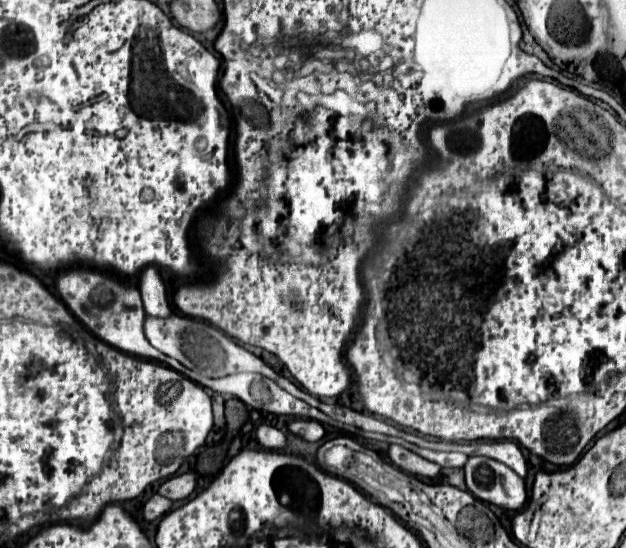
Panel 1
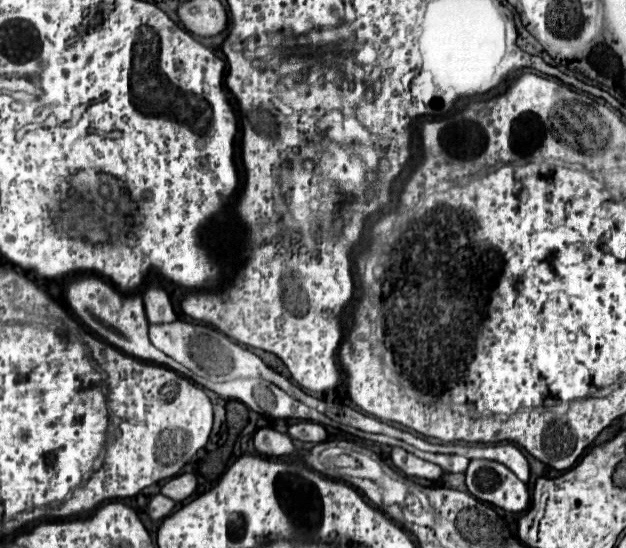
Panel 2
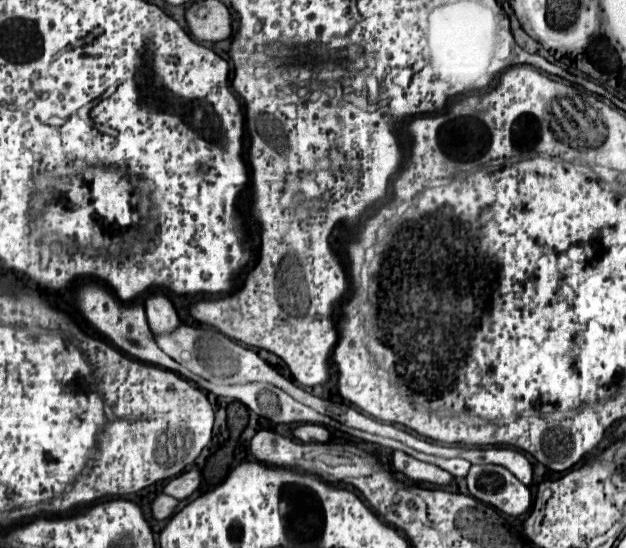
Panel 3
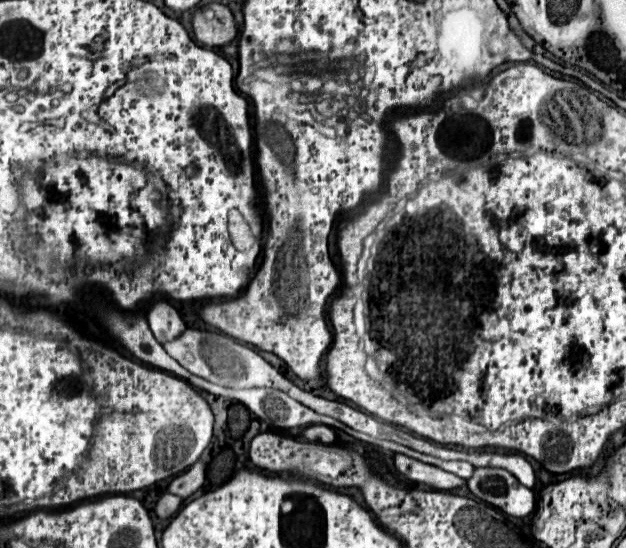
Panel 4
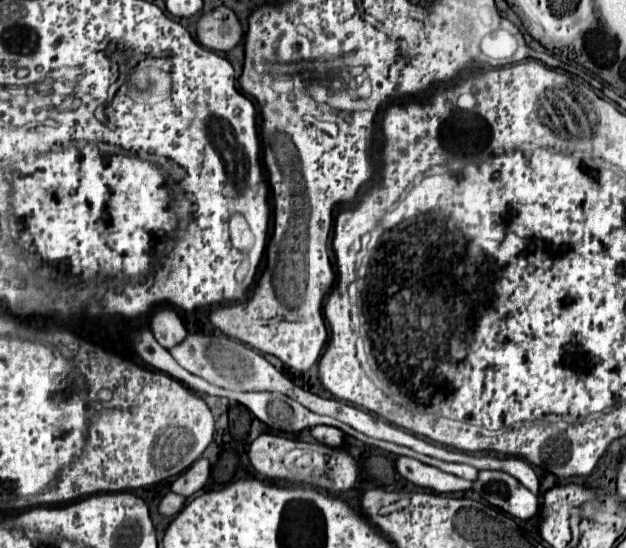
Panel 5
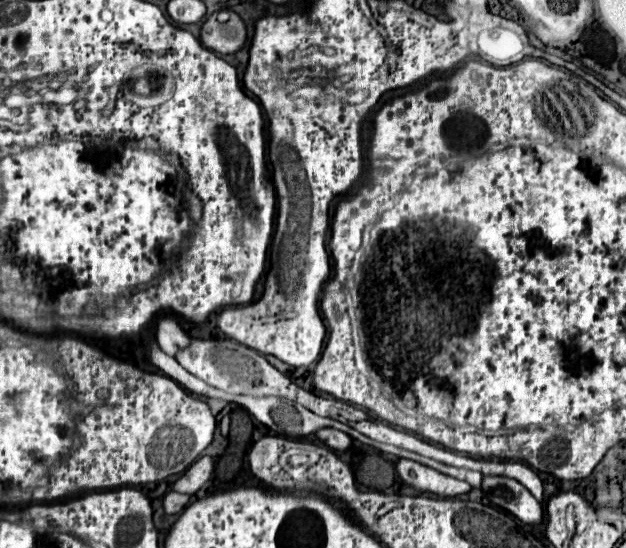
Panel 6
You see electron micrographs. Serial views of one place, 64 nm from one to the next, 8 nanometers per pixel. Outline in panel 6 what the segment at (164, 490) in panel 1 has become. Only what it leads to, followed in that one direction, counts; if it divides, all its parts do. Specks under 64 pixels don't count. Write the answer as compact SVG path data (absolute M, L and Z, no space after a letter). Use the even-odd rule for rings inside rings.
M204 456L200 460L196 460L186 472L182 478L178 478L172 486L174 492L180 492L180 494L194 494L202 488L202 484L206 484L212 476L212 470L214 470L214 462L210 456Z

